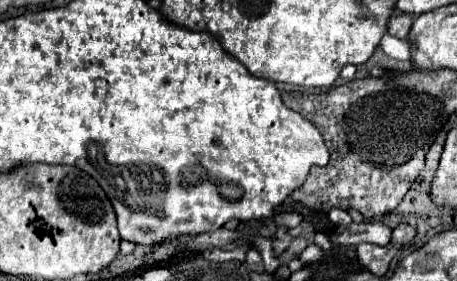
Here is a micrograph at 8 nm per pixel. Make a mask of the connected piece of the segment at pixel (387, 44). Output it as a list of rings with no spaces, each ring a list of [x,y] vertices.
[[[386,34],[380,40],[380,48],[390,58],[396,58],[396,60],[408,60],[410,58],[410,42],[408,40],[400,40],[400,38]]]

